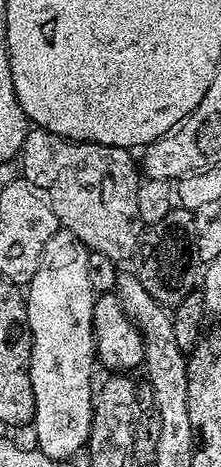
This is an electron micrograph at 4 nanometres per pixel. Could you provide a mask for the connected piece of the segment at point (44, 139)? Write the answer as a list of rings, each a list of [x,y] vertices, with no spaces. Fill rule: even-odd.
[[[35,127],[29,128],[26,135],[26,143],[22,143],[20,148],[20,156],[18,158],[18,165],[24,168],[22,173],[23,180],[27,181],[32,186],[33,190],[39,191],[44,200],[54,211],[59,228],[68,229],[73,233],[79,241],[84,244],[93,253],[101,253],[102,255],[110,255],[110,259],[117,263],[123,263],[137,256],[140,247],[140,234],[144,232],[146,225],[141,221],[138,211],[138,189],[142,180],[141,170],[138,168],[138,161],[136,161],[131,152],[122,147],[114,147],[113,145],[103,145],[102,143],[94,143],[93,141],[68,141],[64,137],[59,137],[53,133],[47,133],[45,129],[38,129]]]

